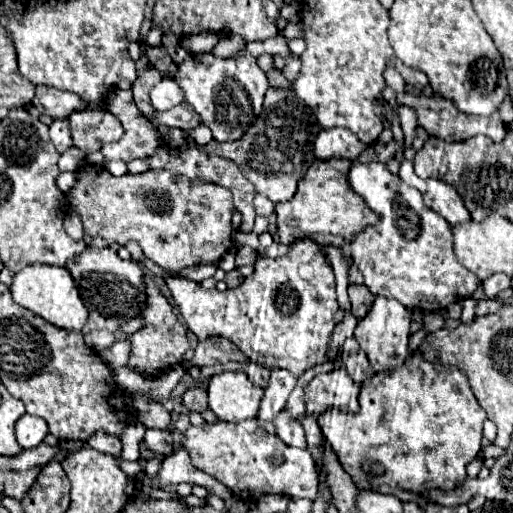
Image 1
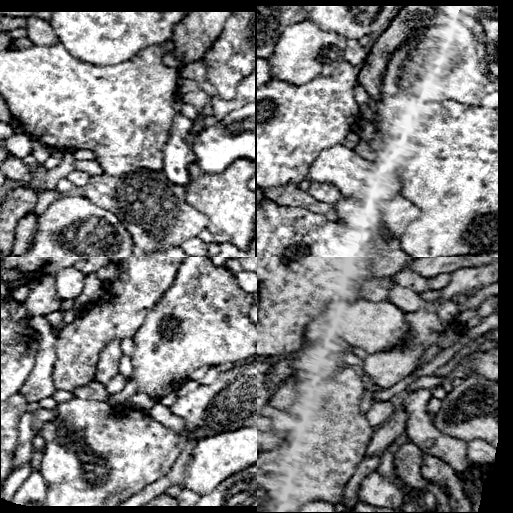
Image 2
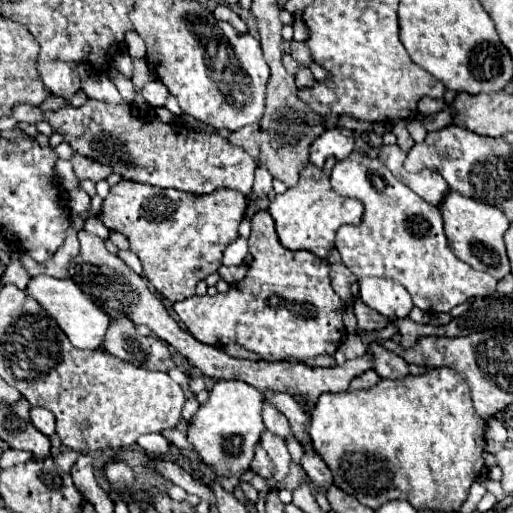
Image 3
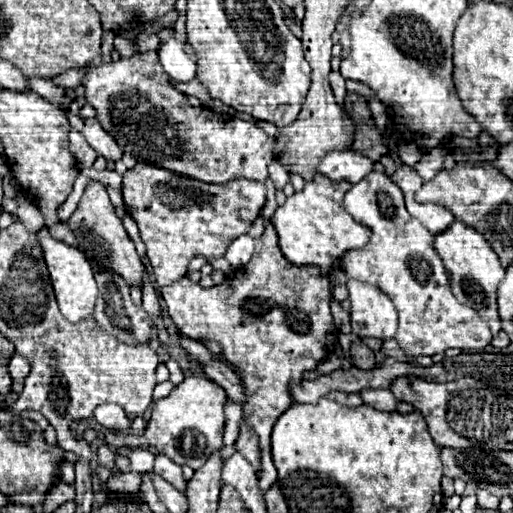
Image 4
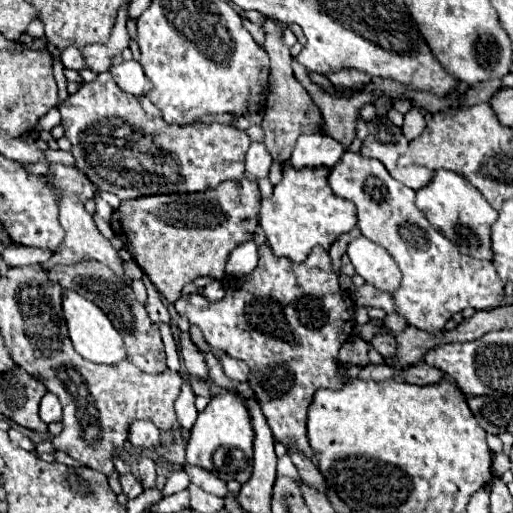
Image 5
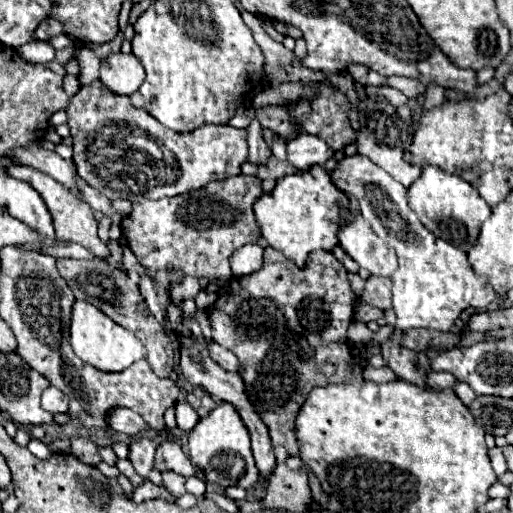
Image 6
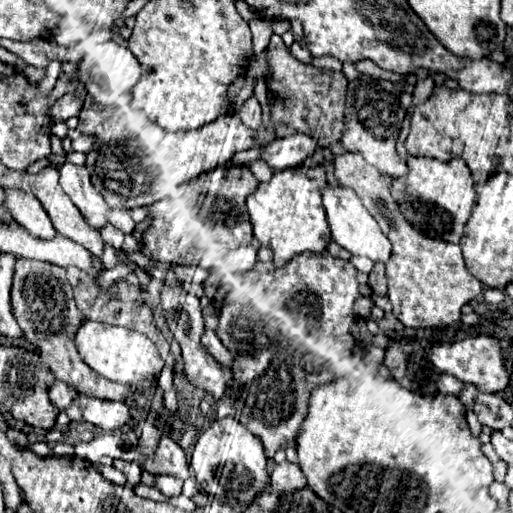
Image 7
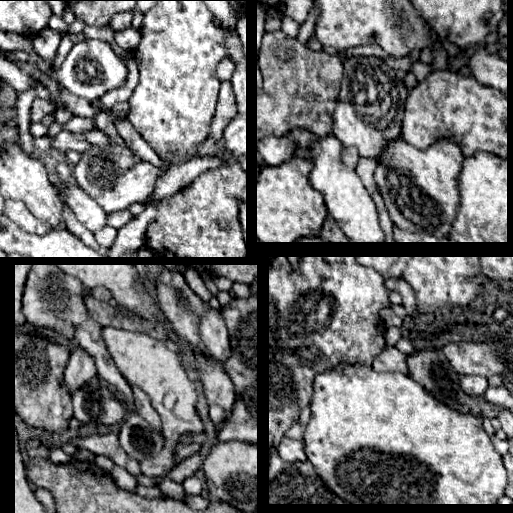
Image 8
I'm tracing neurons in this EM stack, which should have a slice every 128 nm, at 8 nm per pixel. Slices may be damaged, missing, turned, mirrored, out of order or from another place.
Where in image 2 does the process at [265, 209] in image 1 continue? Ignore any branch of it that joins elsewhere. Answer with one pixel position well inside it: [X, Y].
[196, 247]

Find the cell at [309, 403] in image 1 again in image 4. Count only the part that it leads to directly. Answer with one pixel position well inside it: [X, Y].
[343, 398]

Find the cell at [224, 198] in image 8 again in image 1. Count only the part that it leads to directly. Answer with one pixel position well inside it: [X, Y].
[178, 222]

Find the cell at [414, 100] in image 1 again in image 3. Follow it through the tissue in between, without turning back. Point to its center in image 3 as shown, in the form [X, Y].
[489, 114]

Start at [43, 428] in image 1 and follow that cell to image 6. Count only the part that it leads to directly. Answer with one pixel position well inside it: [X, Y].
[56, 402]

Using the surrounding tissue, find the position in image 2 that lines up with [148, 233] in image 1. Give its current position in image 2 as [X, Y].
[193, 347]

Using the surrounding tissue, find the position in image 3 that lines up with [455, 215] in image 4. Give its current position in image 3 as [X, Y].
[442, 174]

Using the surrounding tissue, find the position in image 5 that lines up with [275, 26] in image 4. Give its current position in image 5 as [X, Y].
[226, 27]

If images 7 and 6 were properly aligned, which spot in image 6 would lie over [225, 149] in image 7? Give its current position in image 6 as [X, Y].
[230, 155]

